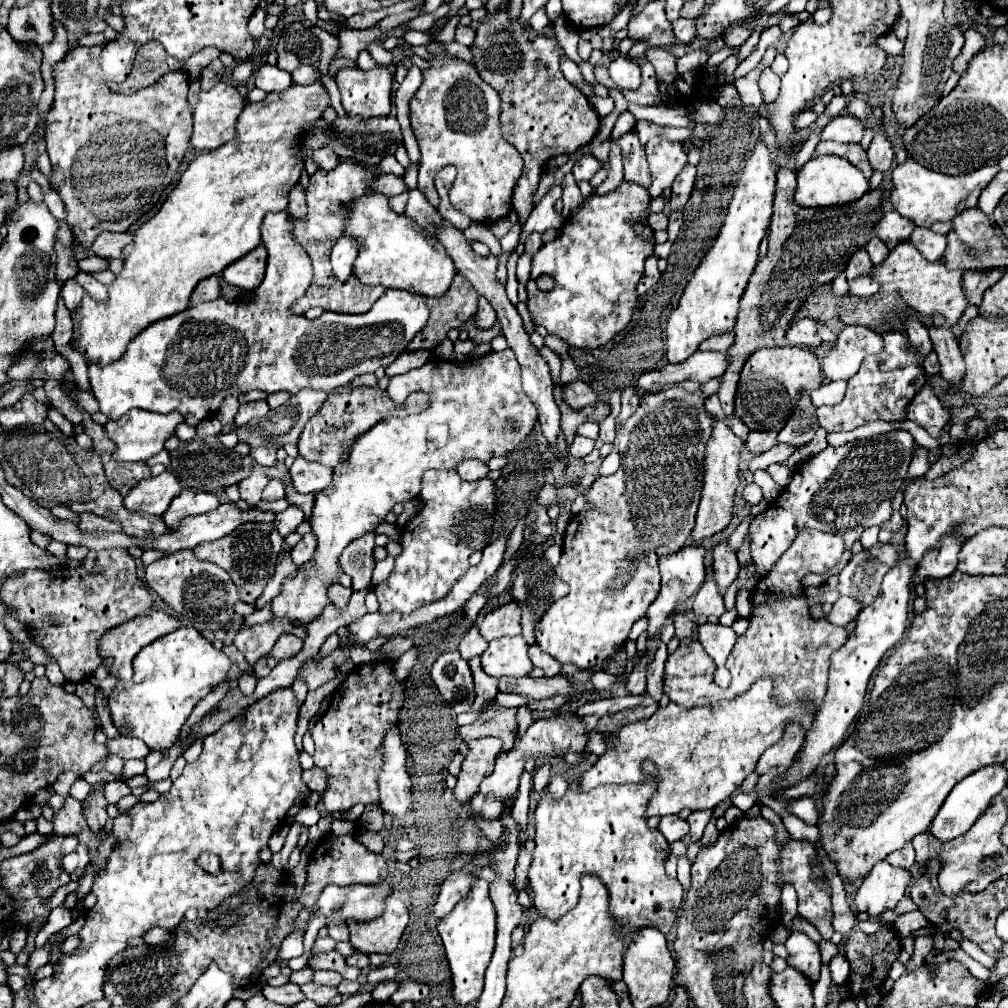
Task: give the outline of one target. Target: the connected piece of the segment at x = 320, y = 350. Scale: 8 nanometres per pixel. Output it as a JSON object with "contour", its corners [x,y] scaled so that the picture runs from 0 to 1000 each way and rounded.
{"contour":[[[267,210],[259,222],[259,234],[267,250],[265,272],[247,300],[223,300],[217,296],[205,302],[195,302],[195,306],[186,306],[146,323],[128,339],[120,357],[106,363],[88,361],[88,381],[98,397],[98,407],[106,415],[118,417],[130,405],[160,411],[176,407],[184,413],[186,421],[195,423],[199,417],[211,415],[219,397],[227,391],[233,393],[247,387],[261,387],[265,391],[283,387],[287,391],[295,391],[303,385],[326,385],[328,389],[344,383],[356,371],[372,369],[374,365],[384,365],[390,361],[410,333],[424,321],[426,306],[420,294],[402,288],[384,288],[362,312],[318,312],[313,317],[289,312],[289,302],[293,302],[311,280],[309,258],[299,242],[291,236],[291,222],[285,210]]]}

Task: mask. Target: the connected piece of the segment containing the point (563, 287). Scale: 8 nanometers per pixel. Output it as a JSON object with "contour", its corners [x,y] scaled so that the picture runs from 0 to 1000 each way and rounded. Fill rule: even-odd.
{"contour":[[[618,181],[606,192],[584,196],[572,208],[572,212],[559,222],[559,230],[549,240],[543,240],[535,246],[535,250],[529,254],[529,266],[523,280],[523,290],[525,290],[523,304],[533,323],[539,323],[545,331],[555,333],[568,345],[594,345],[624,321],[632,306],[630,286],[638,274],[638,260],[642,254],[648,252],[648,240],[636,238],[626,224],[628,218],[638,218],[642,200],[644,200],[644,190],[640,187]],[[537,273],[549,274],[551,286],[546,289],[536,288],[533,277]]]}

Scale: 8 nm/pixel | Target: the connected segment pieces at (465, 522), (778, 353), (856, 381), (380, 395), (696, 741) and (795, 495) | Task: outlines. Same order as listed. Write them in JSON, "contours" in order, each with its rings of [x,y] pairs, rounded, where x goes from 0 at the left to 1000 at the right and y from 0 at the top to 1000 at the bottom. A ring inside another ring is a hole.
{"contours":[[[[426,466],[420,472],[420,486],[416,490],[420,504],[400,526],[400,548],[392,554],[392,563],[384,575],[370,583],[378,603],[378,609],[388,607],[410,607],[422,599],[438,595],[449,583],[449,579],[459,571],[465,563],[465,552],[471,546],[481,544],[489,536],[489,520],[491,520],[491,480],[485,474],[473,478],[461,478],[455,474],[451,466]]],[[[755,345],[739,359],[735,367],[729,395],[729,411],[739,419],[743,427],[773,429],[791,405],[795,391],[807,389],[814,381],[814,361],[803,345]]],[[[878,329],[876,331],[878,345],[870,353],[858,355],[852,369],[842,377],[840,391],[830,403],[814,403],[811,405],[811,415],[814,425],[820,429],[846,427],[866,417],[878,419],[896,419],[900,411],[900,401],[906,393],[916,385],[920,376],[908,355],[908,351],[898,343],[898,333],[894,329]],[[904,363],[904,365],[902,365]],[[912,377],[912,379],[910,379]]],[[[342,385],[338,389],[330,389],[330,393],[326,393],[326,397],[318,403],[318,407],[303,421],[301,431],[295,438],[297,450],[303,456],[316,458],[320,462],[332,464],[336,460],[338,448],[346,448],[350,437],[356,431],[370,425],[376,417],[380,417],[384,413],[402,415],[402,413],[408,413],[408,411],[418,411],[424,405],[426,405],[426,393],[422,389],[414,389],[414,393],[406,393],[400,407],[394,407],[390,403],[388,395],[384,393],[384,389],[380,389],[376,385],[354,385],[354,387],[344,387]]],[[[757,673],[755,677],[749,677],[747,683],[727,694],[715,694],[715,698],[705,698],[697,702],[678,702],[674,698],[664,698],[660,702],[654,702],[642,716],[622,718],[612,728],[606,728],[602,732],[602,744],[594,750],[592,758],[580,766],[574,772],[576,784],[586,784],[596,778],[618,778],[618,776],[640,776],[648,772],[652,776],[652,784],[648,786],[644,794],[644,802],[640,806],[640,812],[644,810],[660,810],[660,808],[674,808],[676,804],[707,804],[715,794],[721,794],[735,776],[747,766],[755,746],[775,734],[779,716],[789,714],[797,718],[797,724],[803,726],[809,704],[803,706],[795,696],[787,696],[783,700],[771,698],[767,694],[767,675]],[[640,756],[646,756],[650,760],[650,766],[640,764]]],[[[884,427],[878,433],[850,437],[832,444],[820,442],[816,448],[795,458],[787,468],[787,476],[765,498],[765,504],[743,520],[745,556],[753,571],[765,567],[767,560],[797,524],[832,530],[842,548],[858,524],[880,518],[884,512],[884,496],[898,476],[906,446],[908,438],[902,429]]]]}

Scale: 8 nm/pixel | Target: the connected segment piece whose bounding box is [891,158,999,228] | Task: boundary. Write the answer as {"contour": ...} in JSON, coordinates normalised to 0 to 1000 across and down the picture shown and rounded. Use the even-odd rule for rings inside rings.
{"contour":[[[900,157],[898,163],[892,163],[886,169],[884,202],[886,202],[886,208],[890,208],[896,216],[904,218],[908,224],[922,226],[926,220],[941,220],[953,208],[965,206],[969,202],[973,188],[985,179],[989,171],[991,171],[991,165],[987,163],[987,165],[971,167],[969,171],[963,171],[961,175],[939,175],[939,173],[930,173],[926,169],[920,169],[914,163]]]}

